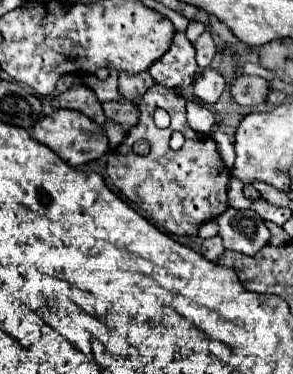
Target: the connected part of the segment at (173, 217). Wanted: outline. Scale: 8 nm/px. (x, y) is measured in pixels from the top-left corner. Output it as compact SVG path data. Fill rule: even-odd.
M154 84L152 88L146 90L146 94L134 102L136 110L140 112L138 124L128 132L124 146L132 148L132 144L136 140L148 140L150 142L150 154L148 156L138 156L134 152L122 154L122 152L114 152L108 158L108 176L112 180L112 184L122 190L134 204L138 204L152 222L156 222L160 228L180 236L196 236L200 224L218 218L226 208L228 208L228 182L230 182L230 172L224 166L218 150L216 150L216 142L208 136L208 134L200 134L194 132L188 122L186 122L186 114L182 108L182 102L178 104L178 98L182 100L182 96L178 96L172 88L166 88L162 84ZM152 92L158 92L160 96L172 96L172 102L164 102L160 98L160 102L156 104L154 100L154 108L166 108L166 112L172 116L172 124L168 128L158 128L152 120ZM174 130L180 130L186 138L184 146L174 152L168 142L170 142L170 134Z

